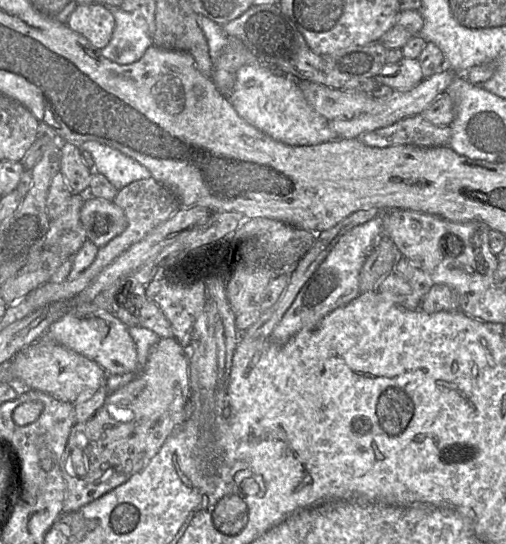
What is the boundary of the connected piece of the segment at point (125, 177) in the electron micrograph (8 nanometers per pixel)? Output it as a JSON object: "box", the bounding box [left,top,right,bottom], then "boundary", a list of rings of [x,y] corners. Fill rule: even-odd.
{"box":[79,141,152,190],"boundary":[[[87,141],[81,143],[79,148],[91,154],[95,171],[104,175],[117,190],[132,182],[152,177],[150,172],[136,160],[107,145]]]}

